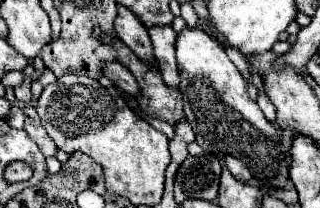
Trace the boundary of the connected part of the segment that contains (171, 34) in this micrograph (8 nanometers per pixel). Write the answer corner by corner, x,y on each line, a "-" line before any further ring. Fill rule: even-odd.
154,25
154,29
148,29
148,35
154,45
154,57
158,61
158,69
162,71
162,77
166,85
178,87
180,77
178,77
178,67
176,67
176,57
174,57
174,39
176,31
172,25

